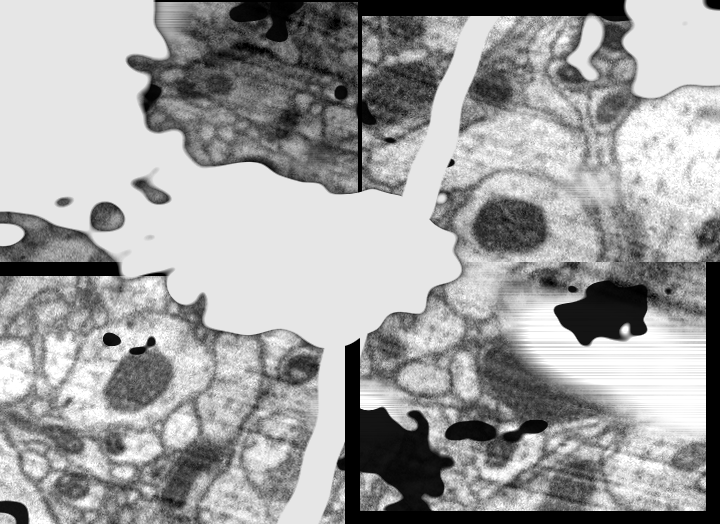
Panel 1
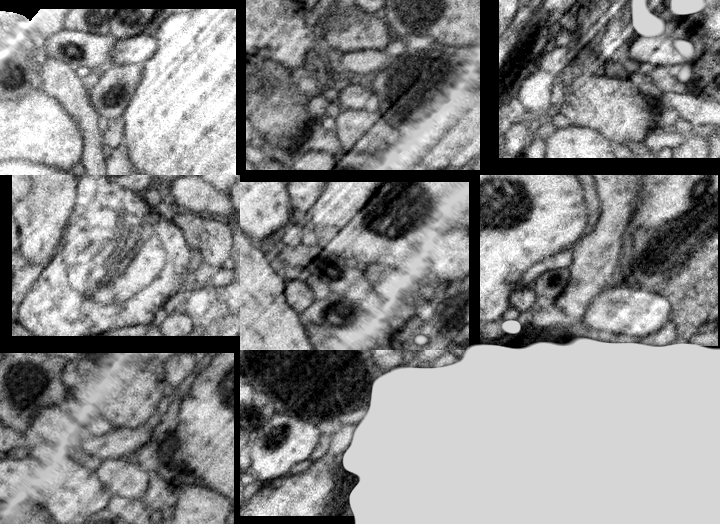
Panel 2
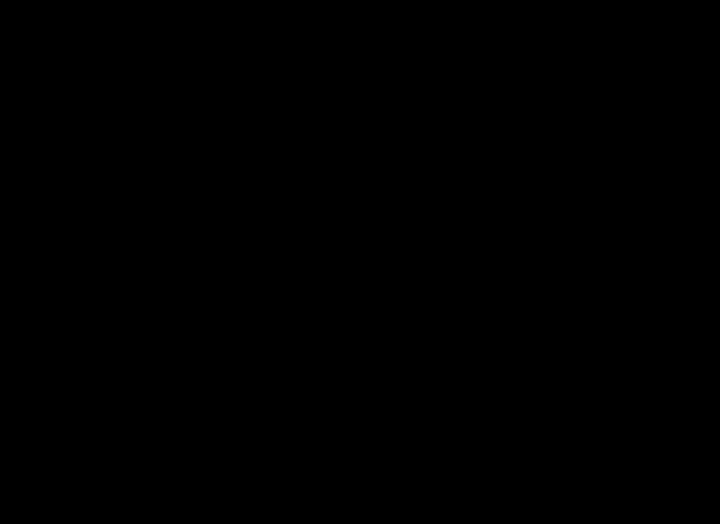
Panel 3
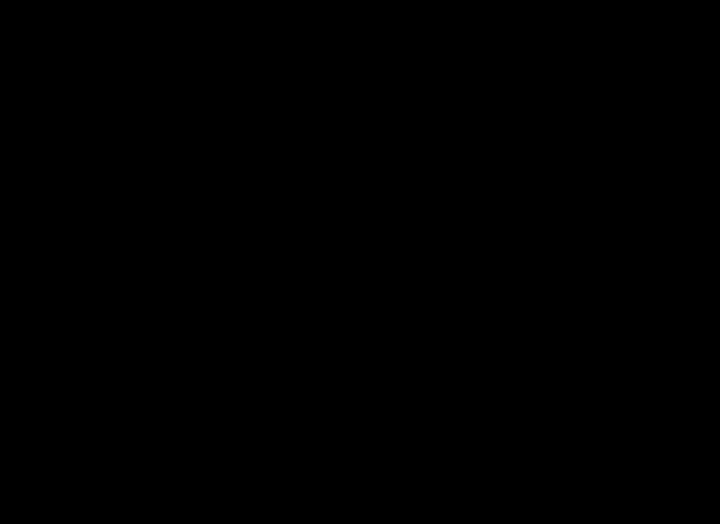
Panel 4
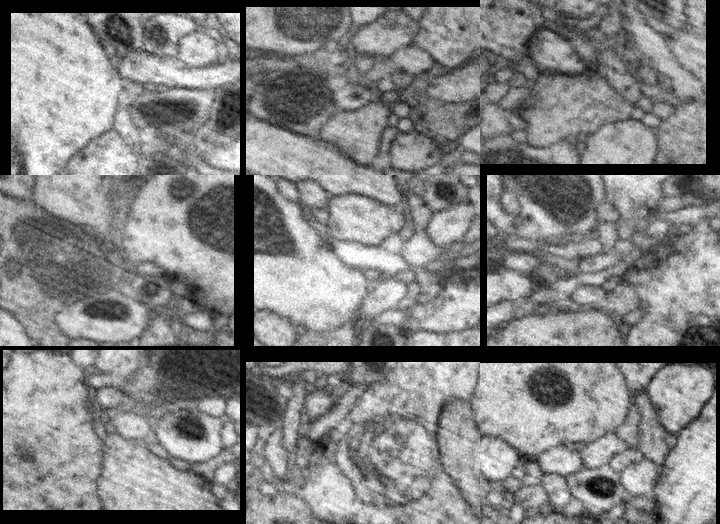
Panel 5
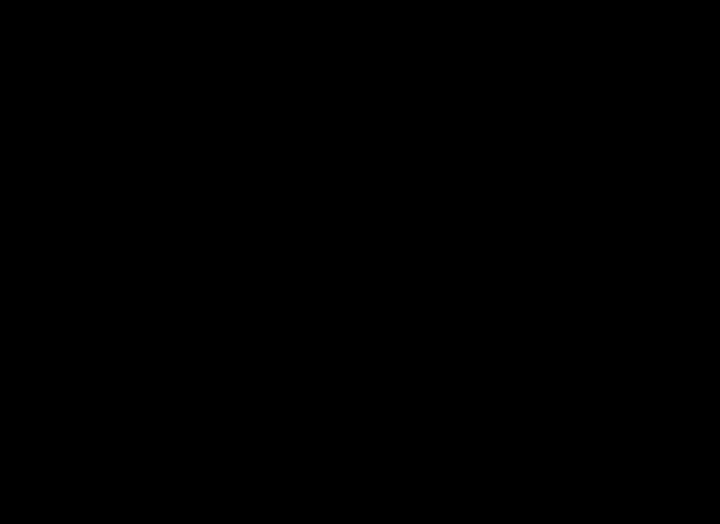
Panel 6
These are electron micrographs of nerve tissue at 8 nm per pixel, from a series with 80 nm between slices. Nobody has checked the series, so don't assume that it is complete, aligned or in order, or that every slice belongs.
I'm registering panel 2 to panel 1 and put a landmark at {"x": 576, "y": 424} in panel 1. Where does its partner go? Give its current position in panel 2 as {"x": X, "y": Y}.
{"x": 347, "y": 419}

